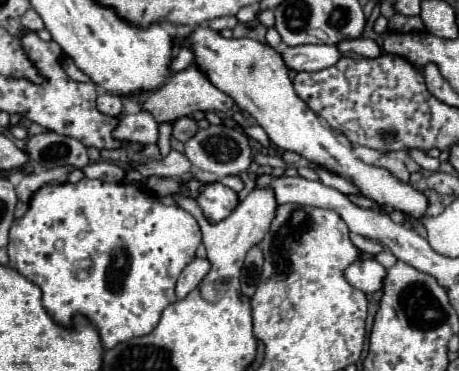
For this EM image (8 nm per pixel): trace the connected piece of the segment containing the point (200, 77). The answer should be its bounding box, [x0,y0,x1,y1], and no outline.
[143,62,235,124]

